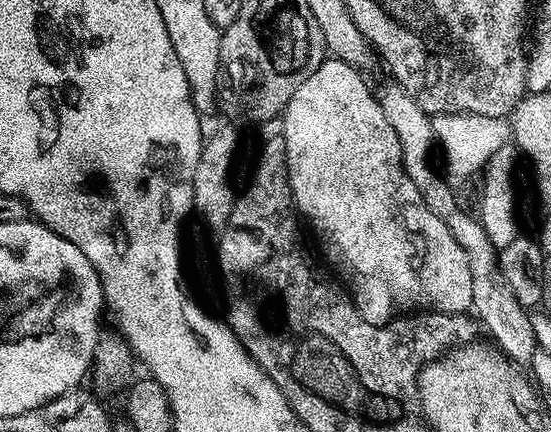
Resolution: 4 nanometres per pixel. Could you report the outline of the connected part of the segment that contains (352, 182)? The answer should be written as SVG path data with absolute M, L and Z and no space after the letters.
M333 56L327 57L320 64L320 68L316 68L312 72L312 76L308 76L308 80L304 80L304 84L300 84L300 88L296 88L292 100L281 115L280 133L286 142L286 163L294 197L294 209L305 219L311 231L315 226L318 226L316 230L322 230L320 250L326 253L327 260L350 281L348 290L353 297L354 307L360 312L360 316L364 316L364 320L368 320L368 324L385 326L386 323L394 321L395 318L405 315L407 312L465 314L472 307L472 272L468 270L468 256L464 252L464 248L460 248L460 244L456 244L456 236L452 236L452 232L448 232L448 226L440 220L440 216L436 216L432 212L432 208L428 208L428 204L424 204L416 184L412 184L402 163L400 140L396 136L392 124L388 124L384 112L378 107L375 91L373 89L370 91L369 84L358 74L361 74L359 67L350 66L347 62L342 62Z

